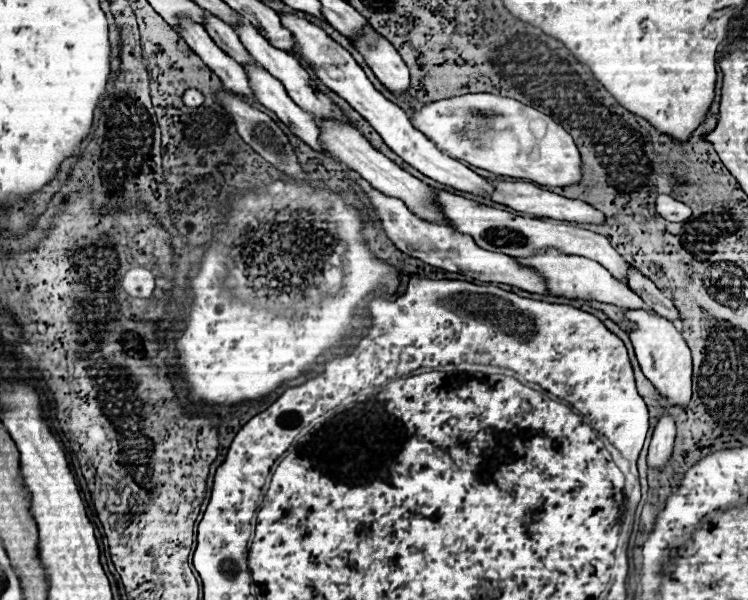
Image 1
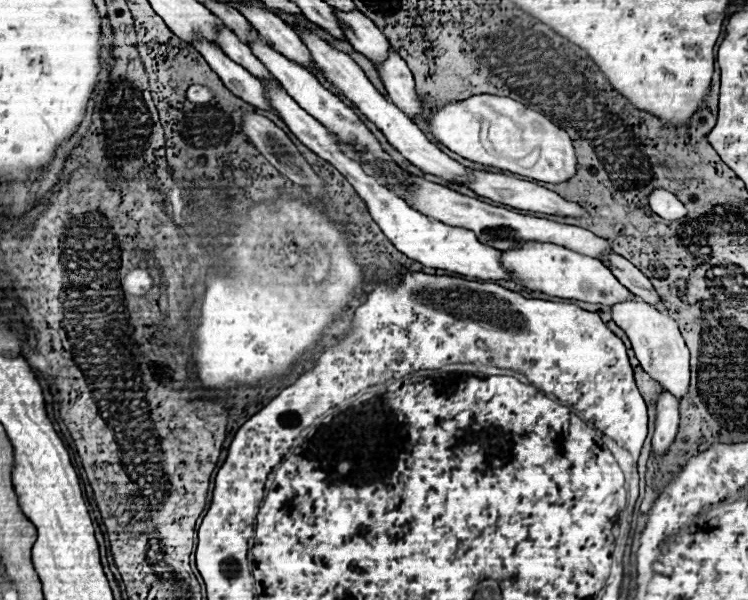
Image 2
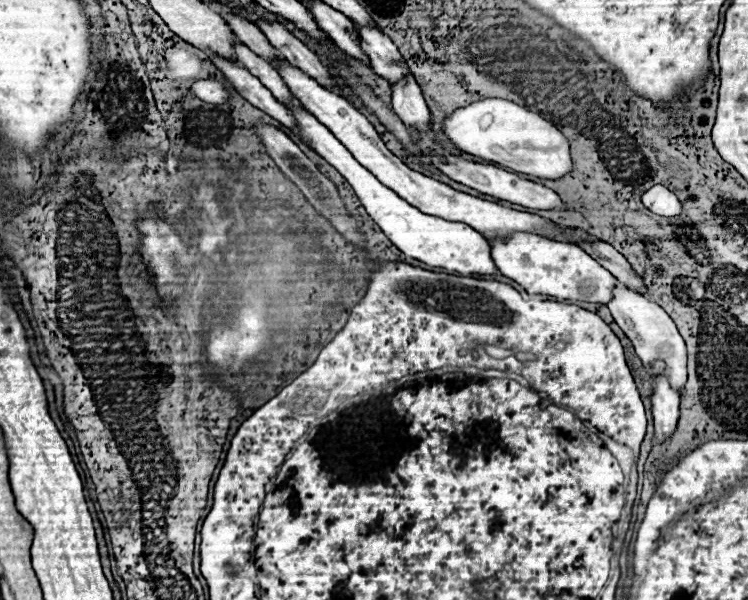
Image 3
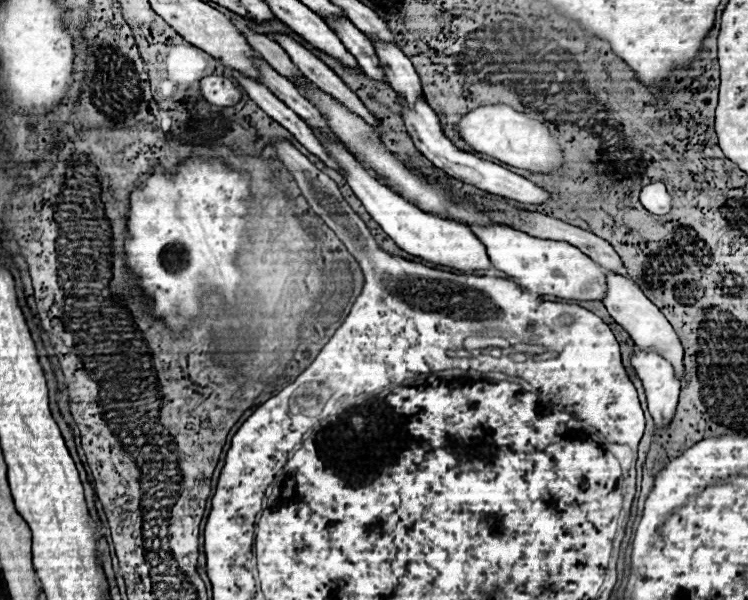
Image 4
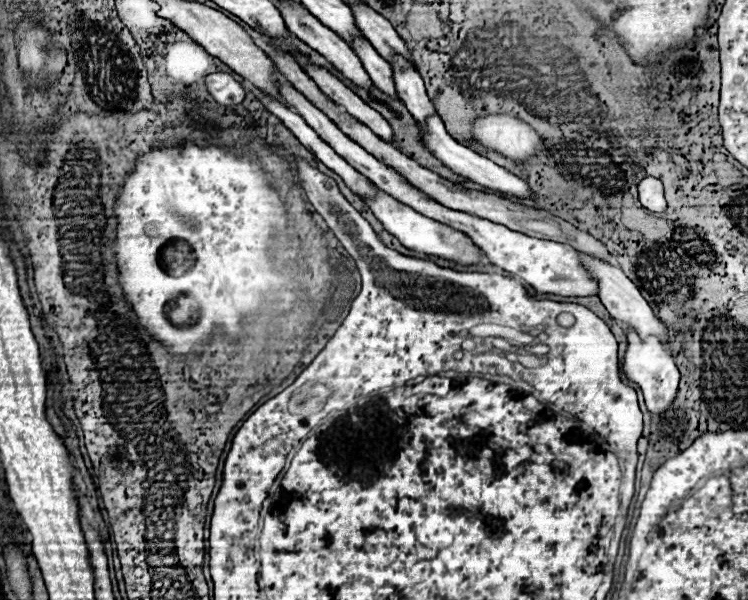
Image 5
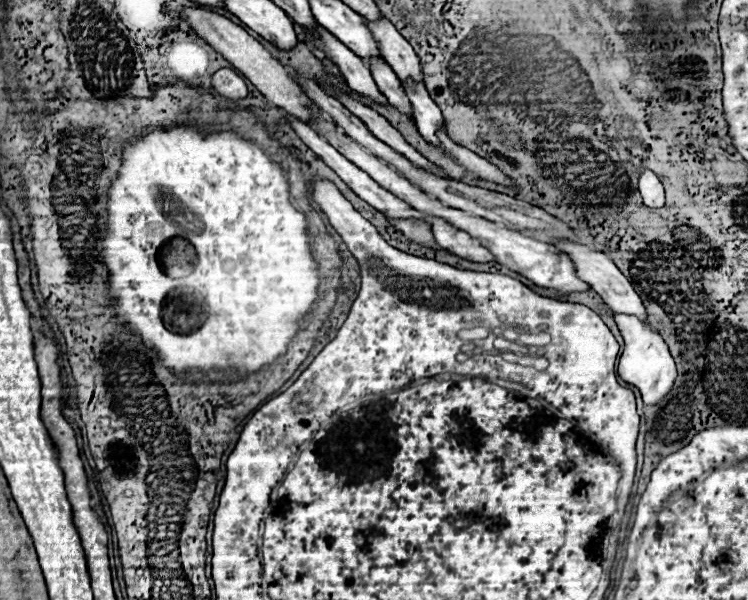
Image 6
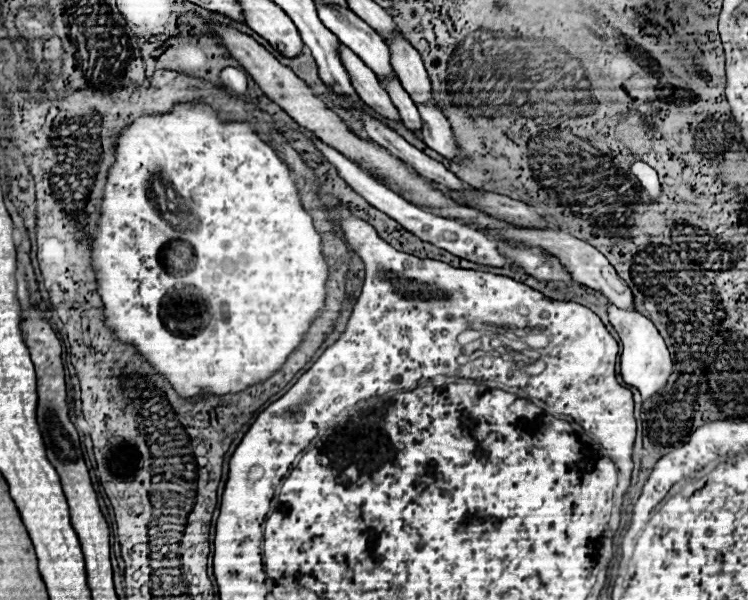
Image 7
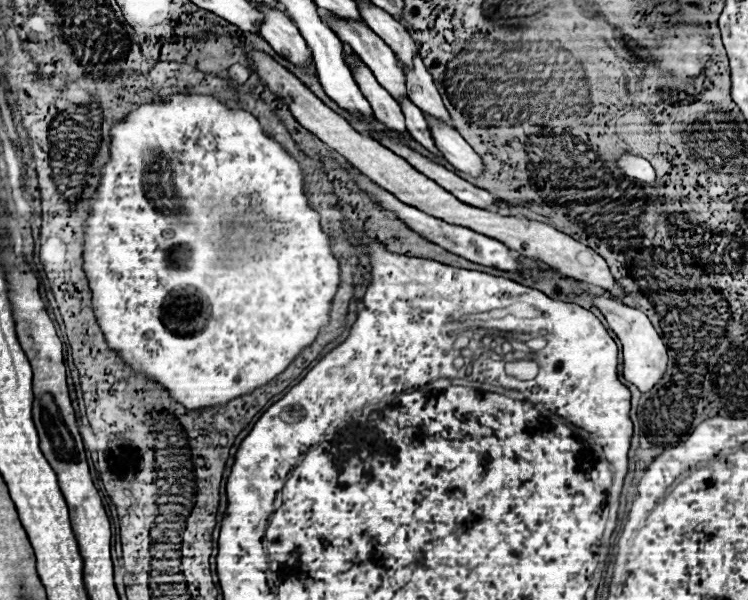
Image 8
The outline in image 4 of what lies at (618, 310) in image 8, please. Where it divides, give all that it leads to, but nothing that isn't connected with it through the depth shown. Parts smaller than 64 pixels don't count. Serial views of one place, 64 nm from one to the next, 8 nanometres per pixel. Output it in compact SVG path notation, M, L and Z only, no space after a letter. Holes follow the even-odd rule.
M634 350L632 368L644 384L648 410L656 422L656 428L666 430L674 418L680 394L680 382L674 378L674 368L670 368L670 362L662 356L642 350Z

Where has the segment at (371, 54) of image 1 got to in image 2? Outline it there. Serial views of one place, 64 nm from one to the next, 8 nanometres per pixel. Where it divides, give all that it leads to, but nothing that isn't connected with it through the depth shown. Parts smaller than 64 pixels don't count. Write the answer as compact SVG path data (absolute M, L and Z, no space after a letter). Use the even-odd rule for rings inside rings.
M390 48L386 60L382 64L378 64L376 70L388 90L388 98L408 116L420 116L422 108L420 108L420 100L414 92L412 72L408 70L406 62L398 56L398 52L394 52Z

